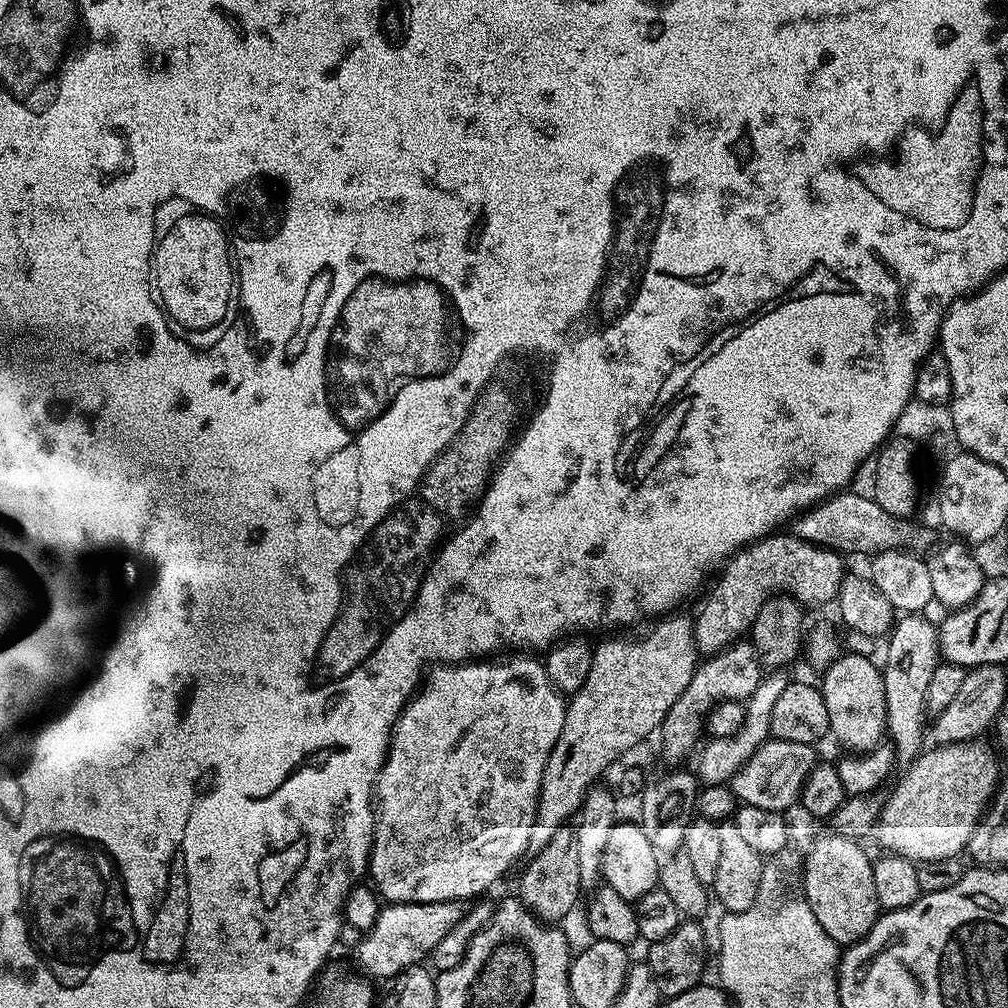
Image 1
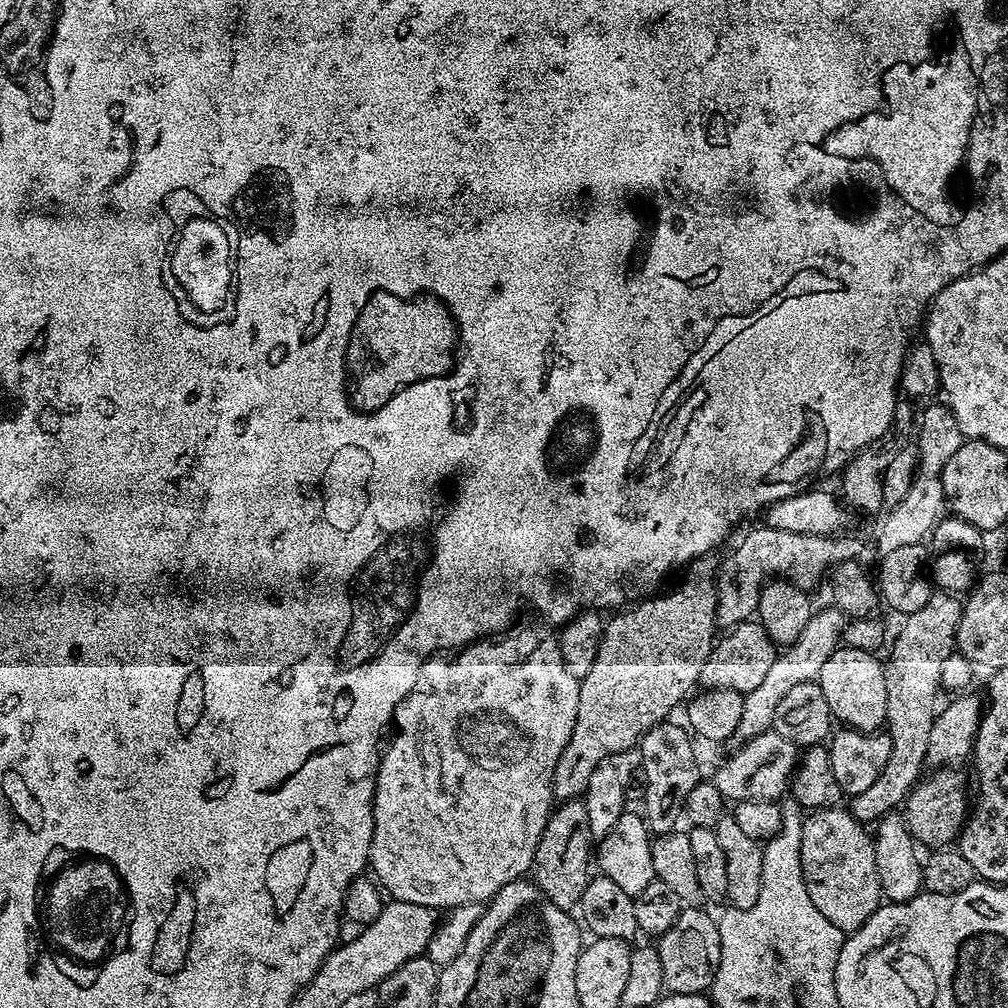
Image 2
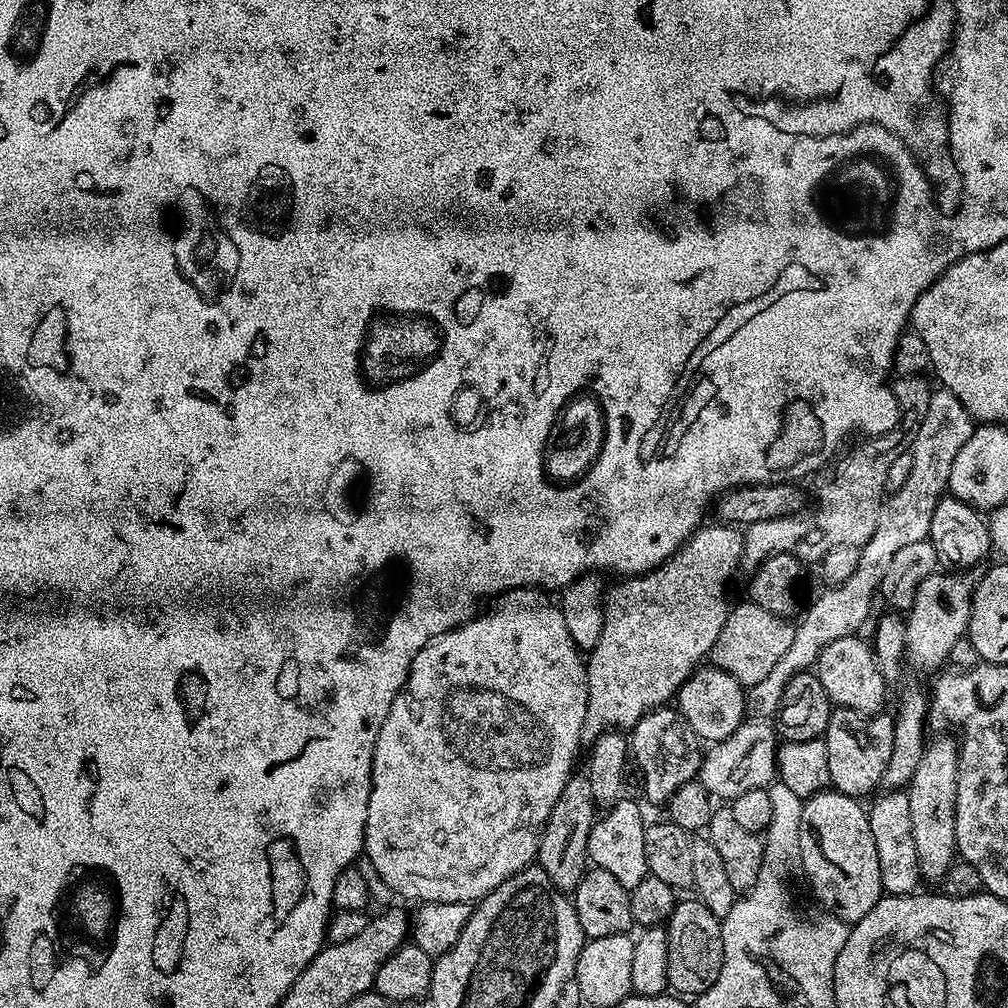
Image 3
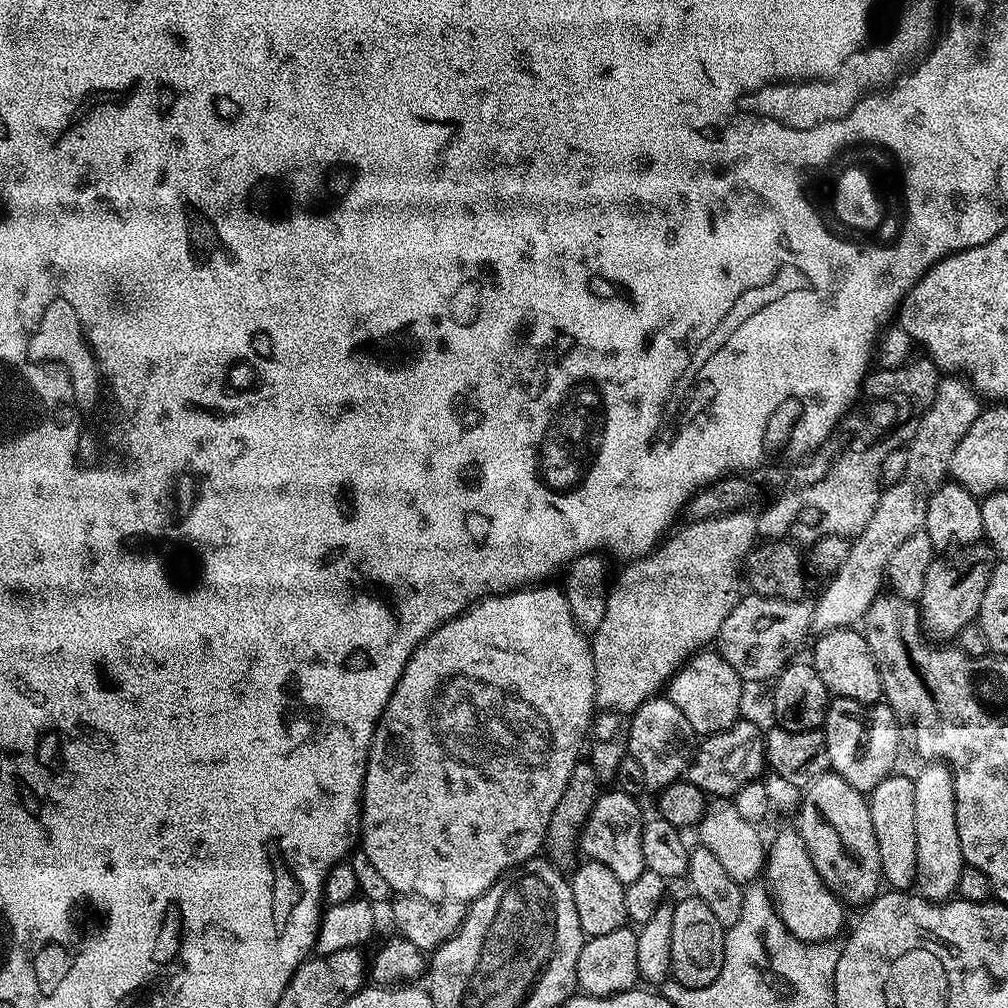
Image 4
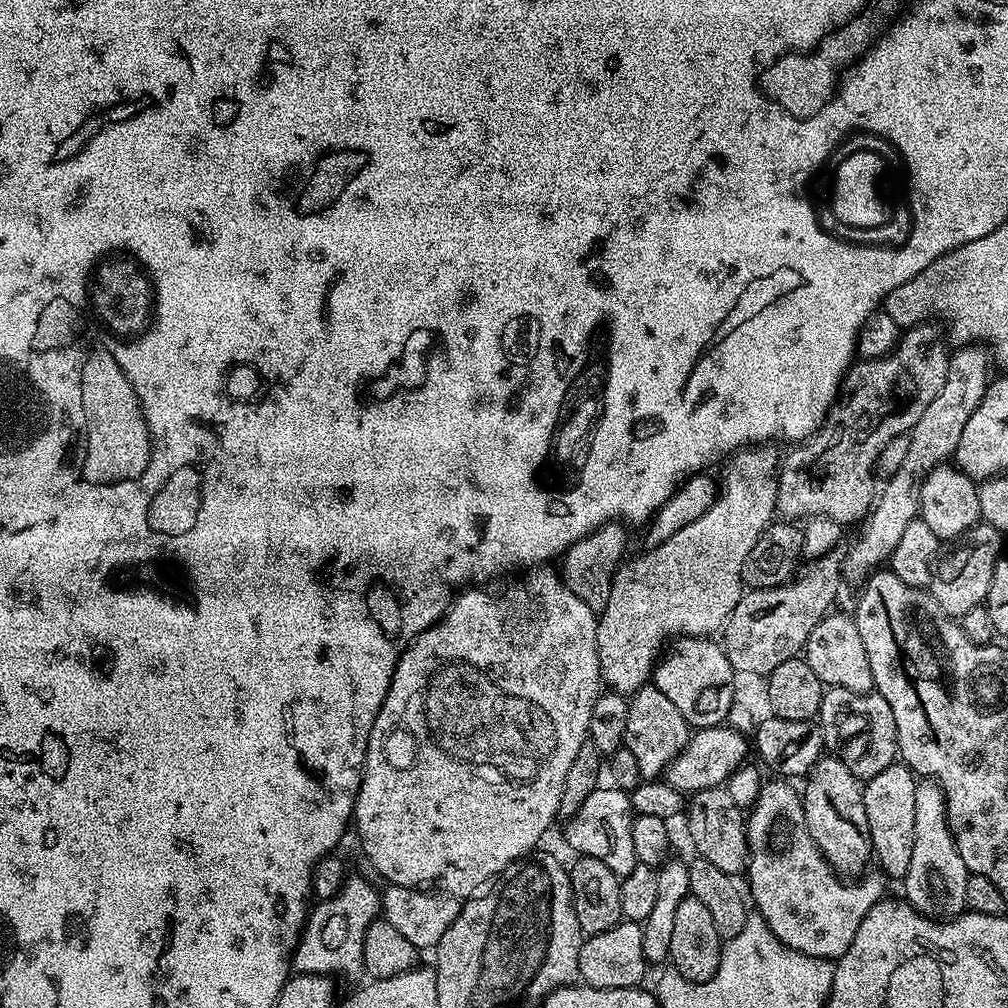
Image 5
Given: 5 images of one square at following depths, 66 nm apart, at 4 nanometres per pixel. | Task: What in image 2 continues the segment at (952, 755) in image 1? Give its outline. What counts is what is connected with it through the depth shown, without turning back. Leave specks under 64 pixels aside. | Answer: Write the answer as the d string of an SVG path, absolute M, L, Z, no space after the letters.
M952 766L933 771L931 775L921 779L912 789L902 805L902 815L912 831L913 840L921 845L948 846L959 837L970 811L970 780Z

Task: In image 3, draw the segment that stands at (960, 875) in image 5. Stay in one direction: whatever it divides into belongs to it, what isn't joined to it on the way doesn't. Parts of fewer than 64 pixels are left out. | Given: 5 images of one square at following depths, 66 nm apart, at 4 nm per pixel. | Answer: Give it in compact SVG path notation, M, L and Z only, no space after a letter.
M940 734L937 740L929 739L924 746L918 770L914 770L912 783L906 791L910 798L910 826L914 826L914 850L918 850L920 874L925 881L943 881L946 870L957 859L956 850L956 791L958 790L958 770L960 769L960 750L958 740L952 734Z

